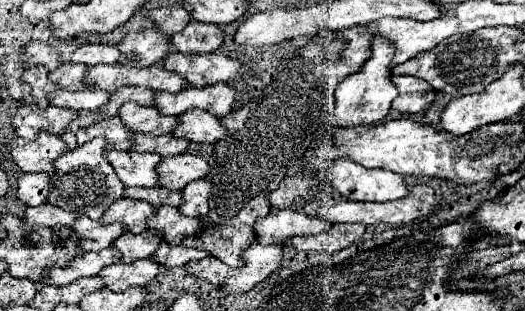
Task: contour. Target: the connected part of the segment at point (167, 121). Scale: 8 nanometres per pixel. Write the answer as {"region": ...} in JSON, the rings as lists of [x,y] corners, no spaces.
{"region":[[[126,102],[124,106],[120,106],[118,116],[122,118],[128,130],[140,134],[154,134],[154,136],[170,134],[170,130],[178,124],[178,116],[164,116],[154,108],[138,106],[134,102]]]}

